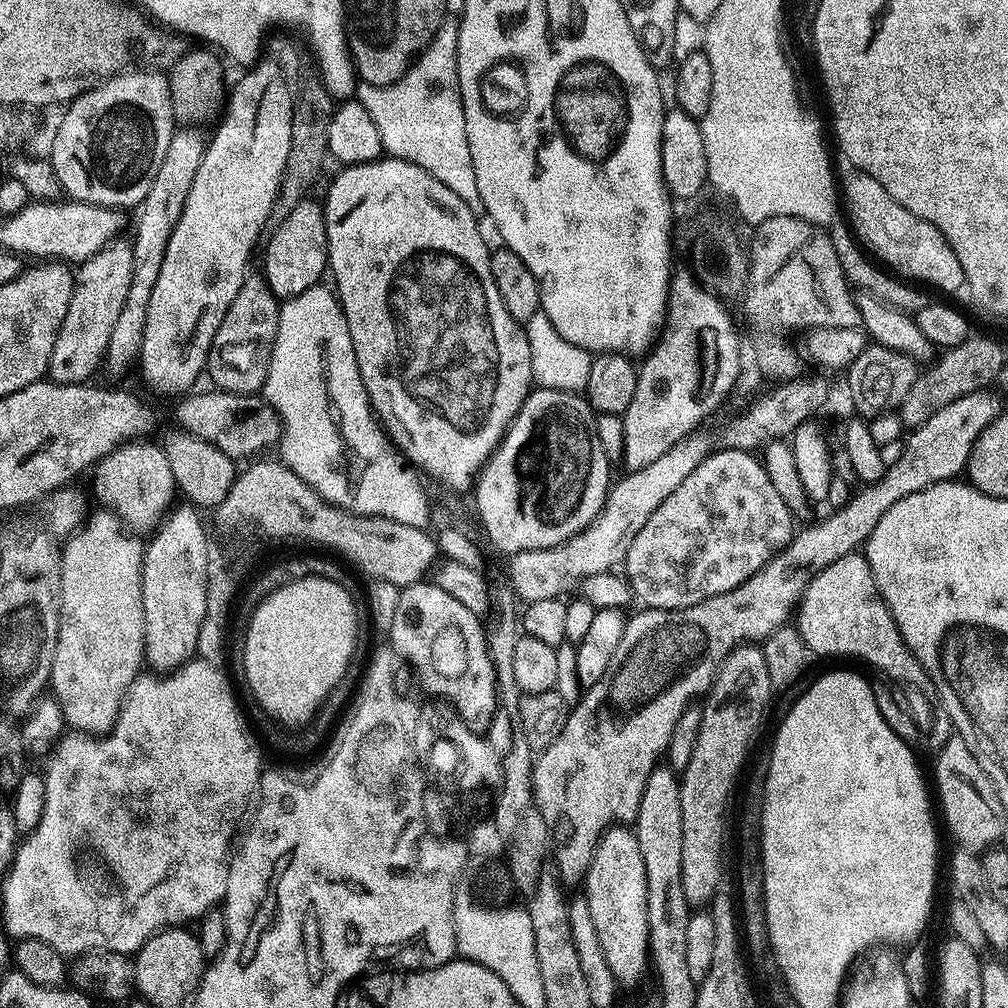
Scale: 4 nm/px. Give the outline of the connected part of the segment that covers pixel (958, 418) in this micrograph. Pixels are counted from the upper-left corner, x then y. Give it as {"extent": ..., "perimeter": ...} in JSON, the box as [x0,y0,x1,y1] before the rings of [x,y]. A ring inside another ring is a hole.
{"extent":[532,390,1002,885],"perimeter":[[[981,390],[957,398],[931,414],[926,422],[911,429],[904,440],[902,458],[887,465],[880,480],[857,487],[843,504],[831,509],[829,516],[822,517],[817,524],[801,532],[799,529],[777,556],[772,556],[770,562],[734,590],[726,590],[726,594],[711,596],[694,606],[678,610],[641,607],[640,612],[627,617],[622,642],[618,642],[618,650],[614,650],[614,658],[610,658],[606,674],[602,674],[602,679],[594,682],[594,686],[587,688],[580,700],[571,705],[562,734],[542,749],[532,765],[532,793],[550,829],[554,860],[561,881],[568,883],[569,880],[579,885],[588,872],[596,843],[604,829],[613,822],[635,821],[642,790],[646,788],[646,778],[667,753],[678,718],[682,718],[689,704],[699,701],[711,688],[712,679],[729,652],[745,642],[763,642],[771,632],[785,627],[793,619],[800,595],[811,580],[826,570],[830,562],[838,562],[838,558],[857,551],[894,502],[902,502],[902,498],[918,494],[918,490],[926,490],[935,484],[955,481],[959,477],[956,475],[967,469],[974,442],[978,442],[982,430],[986,430],[986,426],[994,422],[1002,411],[1001,397],[993,392]]]}

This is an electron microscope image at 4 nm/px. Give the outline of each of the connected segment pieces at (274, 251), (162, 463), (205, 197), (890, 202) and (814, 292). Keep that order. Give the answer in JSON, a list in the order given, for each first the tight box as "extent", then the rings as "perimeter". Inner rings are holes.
[{"extent":[262,198,328,302],"perimeter":[[[305,198],[292,206],[288,213],[281,215],[280,225],[271,229],[272,237],[263,245],[264,269],[262,275],[269,290],[277,300],[283,302],[310,290],[310,286],[321,283],[323,272],[328,268],[328,247],[324,209],[319,199]]]},{"extent":[90,442,178,534],"perimeter":[[[129,442],[119,445],[112,452],[106,454],[103,460],[97,461],[90,472],[92,492],[104,503],[101,505],[107,511],[116,513],[129,529],[137,534],[151,533],[165,519],[166,513],[173,507],[178,496],[176,483],[172,481],[170,462],[166,462],[163,447],[156,445],[155,448],[154,445],[148,443],[152,442]]]},{"extent":[138,59,292,394],"perimeter":[[[261,59],[255,66],[249,67],[248,72],[236,85],[231,85],[230,95],[226,100],[226,107],[219,117],[220,125],[216,133],[207,141],[202,166],[198,166],[198,174],[194,174],[194,182],[190,186],[190,194],[186,198],[186,206],[178,218],[178,226],[174,226],[174,234],[170,234],[170,242],[166,246],[166,254],[162,258],[162,270],[158,270],[158,282],[154,282],[154,294],[150,294],[150,310],[146,310],[146,330],[142,338],[142,346],[138,357],[138,368],[144,375],[144,380],[156,392],[180,392],[184,394],[193,387],[199,376],[205,371],[208,363],[208,351],[214,342],[214,334],[218,334],[218,326],[222,326],[222,318],[226,318],[226,310],[230,310],[230,302],[238,295],[245,276],[249,275],[248,259],[252,256],[252,247],[259,245],[260,231],[269,227],[268,219],[274,216],[276,195],[284,177],[286,168],[286,154],[290,154],[290,130],[292,129],[292,96],[288,92],[288,83],[280,72],[279,63]]]},{"extent":[838,162,966,293],"perimeter":[[[847,162],[841,165],[838,168],[838,188],[842,193],[843,207],[844,204],[848,207],[846,219],[857,241],[877,261],[883,262],[905,281],[915,282],[920,286],[933,284],[944,292],[963,293],[966,285],[962,262],[958,262],[958,254],[950,250],[950,242],[942,238],[939,230],[930,226],[930,222],[918,218],[918,214],[906,210],[902,202],[894,202],[894,198],[890,198],[890,194],[882,190],[882,182],[878,182],[878,178],[870,178],[870,174]]]},{"extent":[742,216,860,332],"perimeter":[[[779,216],[755,225],[748,253],[748,282],[744,286],[742,301],[744,312],[764,328],[777,328],[788,332],[791,328],[860,328],[860,315],[853,289],[844,277],[834,242],[823,227],[798,218]]]}]

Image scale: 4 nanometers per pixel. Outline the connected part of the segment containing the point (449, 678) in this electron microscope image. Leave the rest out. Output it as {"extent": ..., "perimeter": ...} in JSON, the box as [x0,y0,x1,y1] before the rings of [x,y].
{"extent":[390,582,497,730],"perimeter":[[[434,582],[411,584],[409,588],[400,589],[398,610],[394,614],[394,622],[390,633],[391,647],[397,657],[412,663],[420,684],[432,696],[441,696],[454,709],[455,715],[469,729],[484,730],[492,723],[492,715],[497,707],[496,675],[488,653],[488,637],[481,617],[475,616],[462,602],[458,602],[451,594],[446,594]]]}

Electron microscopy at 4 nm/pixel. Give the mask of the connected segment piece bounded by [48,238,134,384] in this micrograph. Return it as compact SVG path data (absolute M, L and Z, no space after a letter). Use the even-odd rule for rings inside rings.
M128 238L110 240L98 254L79 261L72 282L70 306L66 306L66 318L62 318L54 354L50 354L48 376L57 384L82 384L93 379L96 367L101 367L110 333L114 331L114 321L126 302L133 274L134 254Z

